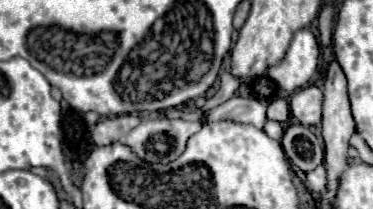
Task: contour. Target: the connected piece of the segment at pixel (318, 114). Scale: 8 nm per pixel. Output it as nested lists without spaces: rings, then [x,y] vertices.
[[[308,86],[298,90],[290,100],[292,116],[304,126],[318,126],[322,120],[322,90]]]

